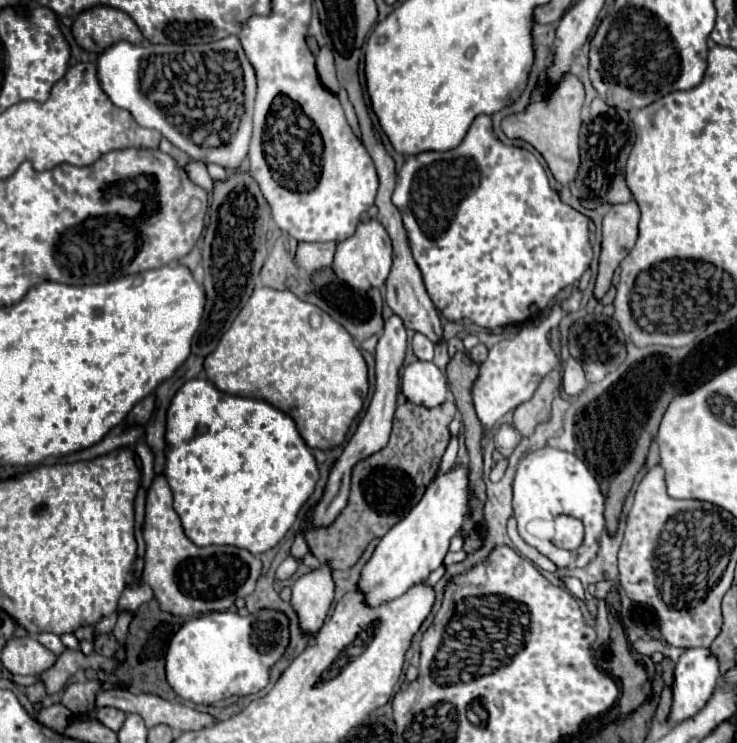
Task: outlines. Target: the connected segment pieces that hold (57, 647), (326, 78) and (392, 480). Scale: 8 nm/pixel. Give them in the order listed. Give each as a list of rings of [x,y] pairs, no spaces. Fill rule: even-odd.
[[[41,633],[37,639],[39,639],[39,643],[41,643],[43,647],[47,647],[49,651],[53,651],[55,655],[61,655],[63,643],[61,643],[61,639],[59,639],[55,633]]]
[[[321,47],[319,55],[317,55],[317,71],[319,71],[321,83],[329,91],[337,93],[339,91],[339,81],[337,81],[337,75],[335,75],[335,61],[333,61],[331,51],[327,51],[325,47]]]
[[[451,399],[435,409],[427,409],[411,401],[401,401],[397,405],[393,433],[387,447],[353,467],[349,503],[339,519],[327,529],[303,529],[311,553],[321,563],[329,563],[333,569],[351,569],[371,539],[383,537],[415,507],[415,503],[419,503],[429,481],[433,481],[439,471],[441,457],[451,439],[449,423],[455,413],[457,407]]]

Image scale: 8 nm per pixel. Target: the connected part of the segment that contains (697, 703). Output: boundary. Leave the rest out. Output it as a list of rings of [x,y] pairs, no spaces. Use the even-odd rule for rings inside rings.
[[[695,647],[695,649],[687,649],[681,657],[679,663],[675,667],[675,681],[673,681],[673,707],[671,707],[671,719],[669,723],[675,725],[679,721],[685,721],[689,717],[693,717],[695,713],[699,713],[705,703],[709,701],[709,697],[713,695],[717,681],[721,677],[721,669],[719,669],[719,661],[713,655],[711,649],[705,647]]]

